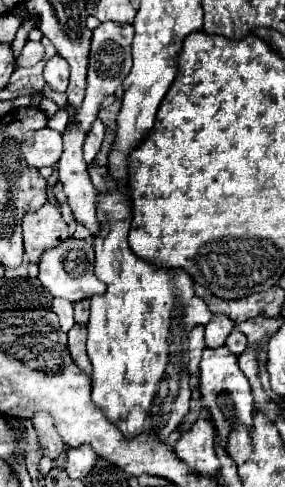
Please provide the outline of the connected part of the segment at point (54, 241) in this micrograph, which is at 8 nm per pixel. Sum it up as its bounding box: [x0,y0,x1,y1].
[22,202,70,264]

